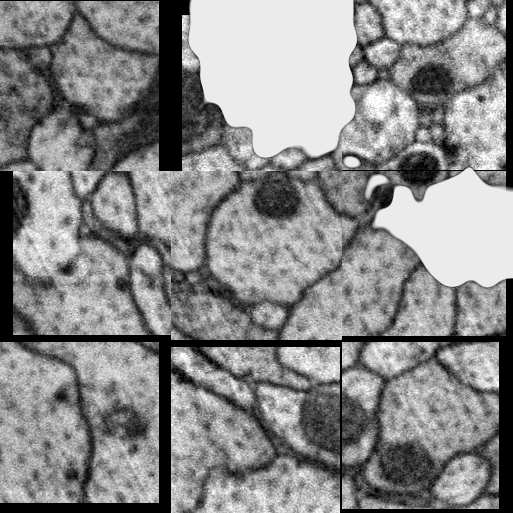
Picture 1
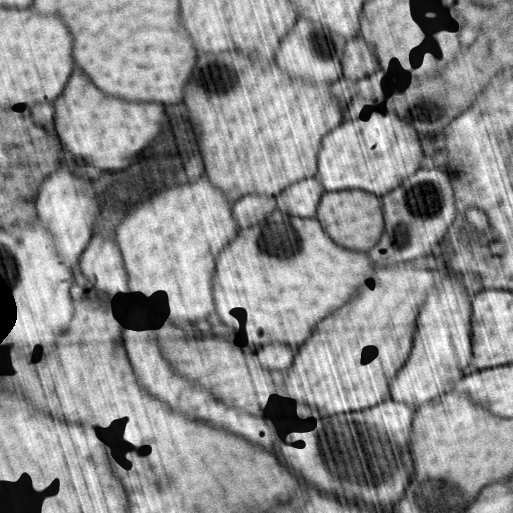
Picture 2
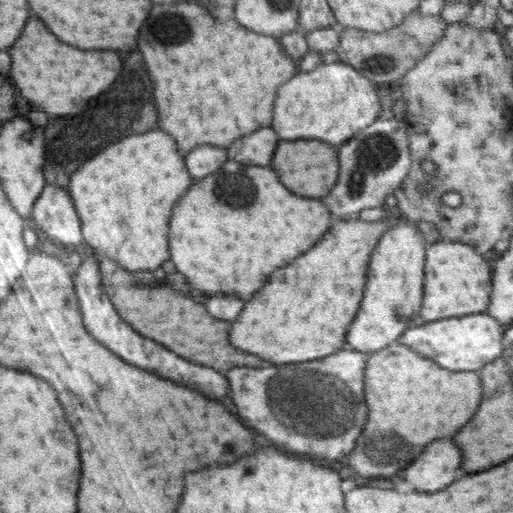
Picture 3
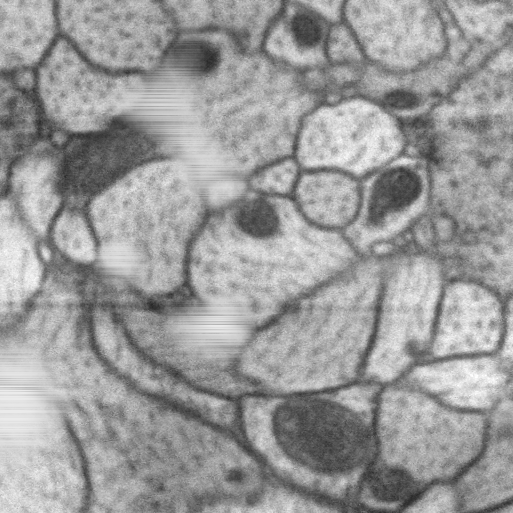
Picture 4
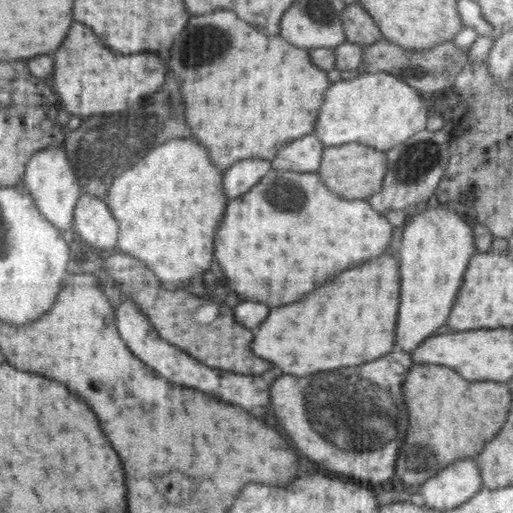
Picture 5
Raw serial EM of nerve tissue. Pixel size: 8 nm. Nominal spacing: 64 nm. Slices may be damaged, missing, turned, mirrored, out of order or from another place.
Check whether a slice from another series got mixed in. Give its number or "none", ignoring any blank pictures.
none

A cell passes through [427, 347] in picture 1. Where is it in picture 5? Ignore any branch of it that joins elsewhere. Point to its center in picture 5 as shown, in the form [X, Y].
[437, 245]

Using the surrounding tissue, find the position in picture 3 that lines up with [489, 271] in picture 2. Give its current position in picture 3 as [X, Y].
[442, 222]

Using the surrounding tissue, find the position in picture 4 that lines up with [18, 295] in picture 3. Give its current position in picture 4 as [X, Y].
[32, 311]

